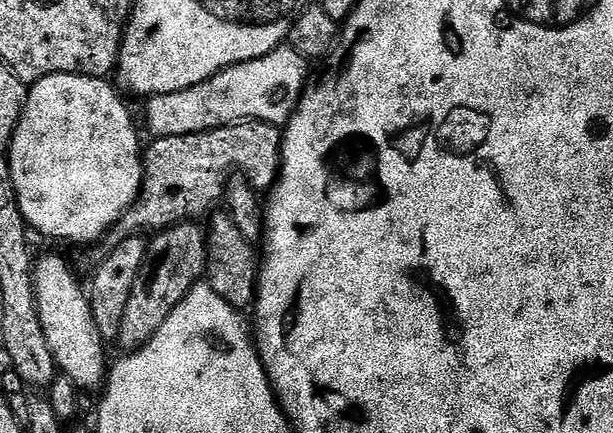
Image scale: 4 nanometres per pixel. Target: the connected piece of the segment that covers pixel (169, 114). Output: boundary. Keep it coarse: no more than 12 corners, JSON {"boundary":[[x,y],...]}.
{"boundary":[[290,45],[146,100],[155,137],[286,125],[308,86]]}

